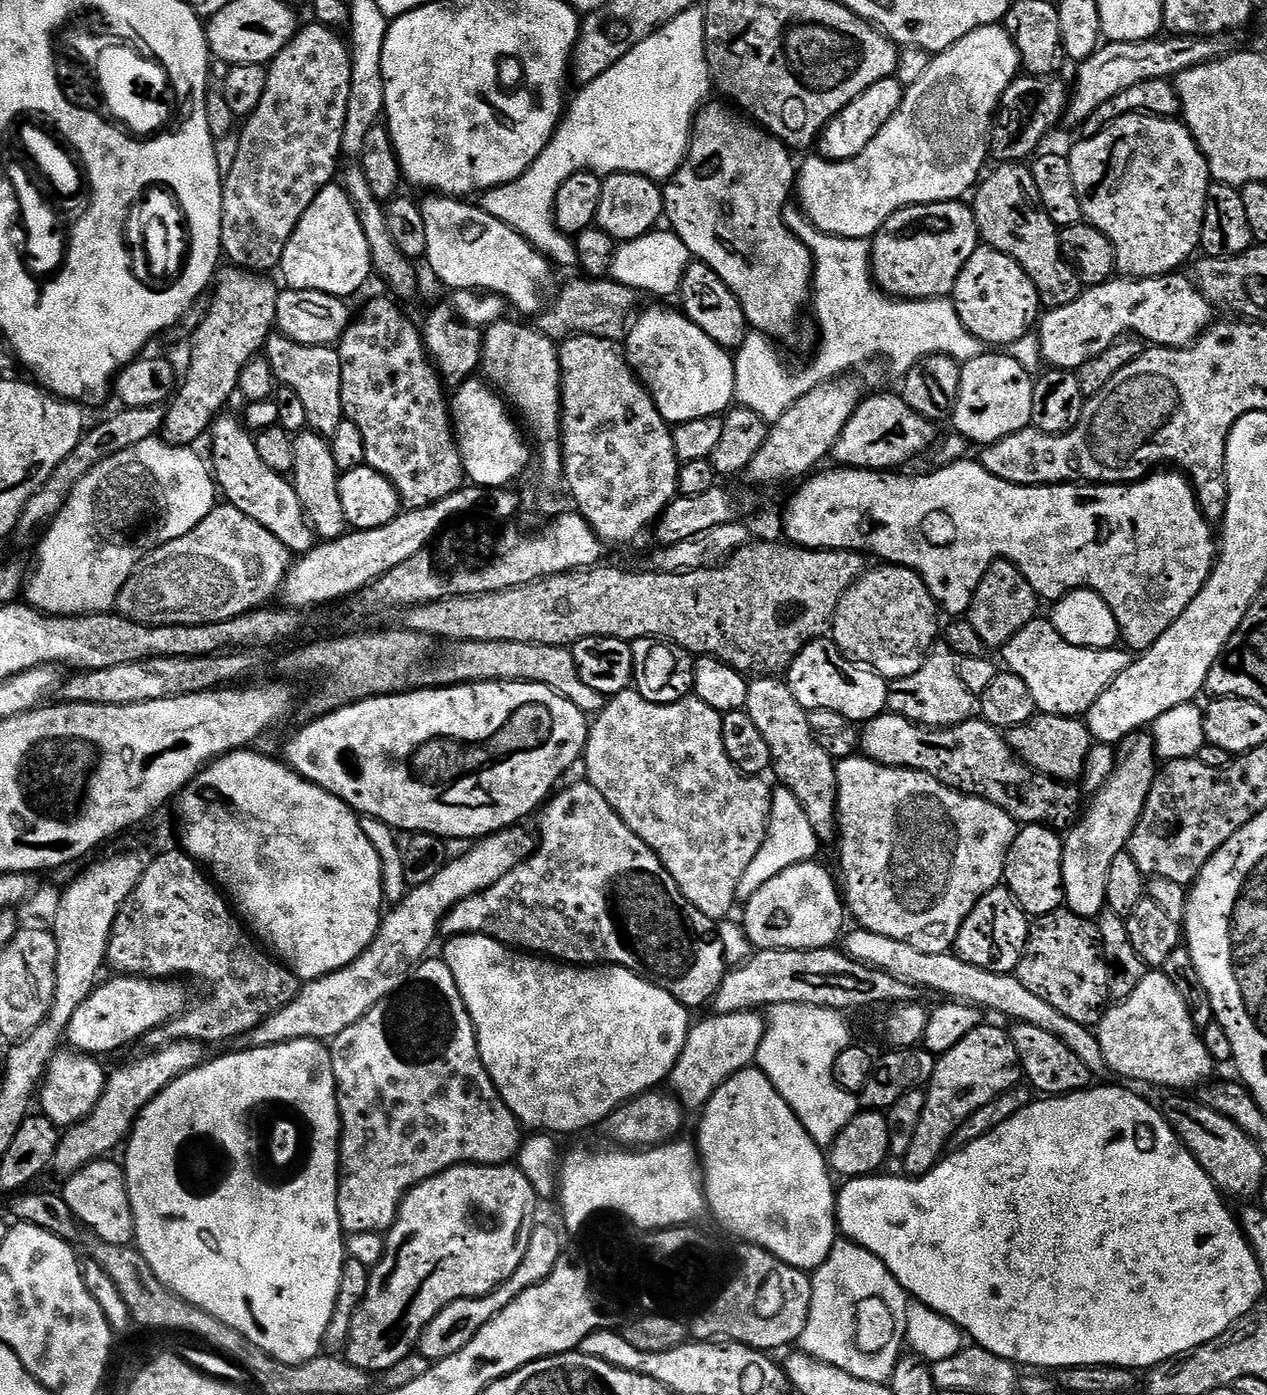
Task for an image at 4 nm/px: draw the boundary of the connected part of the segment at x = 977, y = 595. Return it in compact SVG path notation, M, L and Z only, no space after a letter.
M998 559L986 570L982 582L972 594L970 619L984 645L989 649L1000 650L1006 642L1010 642L1010 638L1014 638L1014 634L1018 634L1018 630L1022 630L1022 626L1037 619L1036 603L1038 603L1036 591L1020 573L1019 568L1009 560Z

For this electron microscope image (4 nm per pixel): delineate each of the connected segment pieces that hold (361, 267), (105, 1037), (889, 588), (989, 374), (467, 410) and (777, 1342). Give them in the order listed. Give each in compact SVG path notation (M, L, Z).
M333 182L324 187L310 202L306 214L298 222L290 242L286 246L284 256L280 260L279 271L284 272L285 285L298 290L318 290L331 296L349 298L368 280L368 275L374 272L370 246L366 234L363 233L362 223L359 222L350 198L340 188L339 183Z
M123 974L115 977L117 980L105 979L103 982L97 983L96 989L90 994L90 998L86 998L86 1002L82 1002L82 1006L78 1006L78 1010L74 1010L74 1018L70 1018L70 1026L68 1027L68 1035L66 1037L66 1044L69 1044L69 1049L75 1050L80 1054L100 1054L96 1052L116 1052L119 1048L127 1046L131 1040L147 1037L148 1033L155 1032L156 1029L164 1027L169 1020L180 1015L181 1012L185 1011L186 1003L184 1004L184 988L183 983L173 982L168 978L141 978L138 976L125 976Z
M880 567L884 568L865 571L840 600L830 636L849 660L893 681L917 672L932 645L937 643L938 605L923 578L911 568Z
M985 354L973 360L965 360L960 370L960 393L956 396L950 424L979 446L997 444L1002 438L1021 432L1031 425L1033 383L1033 373L1027 372L1010 354Z
M476 378L465 381L455 389L456 397L450 400L450 419L454 425L456 443L460 449L460 457L464 463L467 479L473 485L482 488L502 488L511 485L524 472L528 460L530 464L530 448L524 445L520 432L516 429L517 421L510 411L509 405L487 383L479 382Z
M744 1246L738 1252L738 1274L690 1324L690 1332L700 1342L733 1342L753 1351L770 1352L799 1341L811 1301L812 1281L807 1271L792 1268L765 1248Z

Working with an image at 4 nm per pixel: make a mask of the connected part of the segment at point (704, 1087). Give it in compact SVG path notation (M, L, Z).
M749 1010L747 1012L731 1012L725 1016L708 1014L705 1020L700 1020L691 1025L688 1029L688 1037L684 1043L682 1054L678 1058L678 1062L672 1068L670 1077L671 1091L678 1097L681 1105L685 1109L696 1110L703 1109L704 1105L725 1082L735 1073L740 1072L746 1067L749 1067L755 1061L756 1051L764 1037L764 1029L766 1020L759 1011Z

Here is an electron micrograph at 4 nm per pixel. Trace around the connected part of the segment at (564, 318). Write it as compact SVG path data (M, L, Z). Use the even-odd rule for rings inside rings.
M579 278L572 280L564 289L557 291L554 296L556 309L545 311L539 317L539 331L548 336L553 342L563 342L570 336L597 336L613 342L620 342L627 337L630 325L637 315L637 289L627 288L611 278Z

